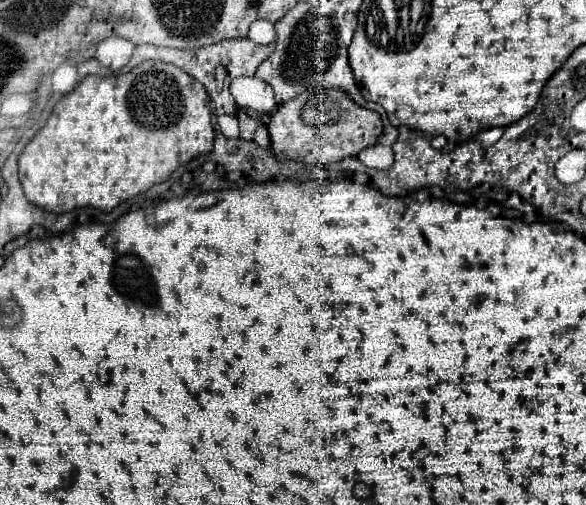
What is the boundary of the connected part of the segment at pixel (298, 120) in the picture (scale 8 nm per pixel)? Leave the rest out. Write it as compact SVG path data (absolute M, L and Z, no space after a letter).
M323 89L305 91L293 101L279 105L267 125L271 149L279 161L293 159L309 165L335 163L345 157L355 157L359 151L377 143L383 133L381 117L371 109L361 109L343 91Z

